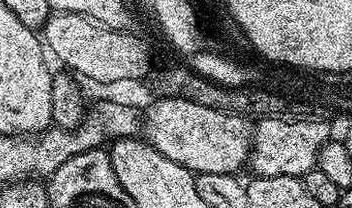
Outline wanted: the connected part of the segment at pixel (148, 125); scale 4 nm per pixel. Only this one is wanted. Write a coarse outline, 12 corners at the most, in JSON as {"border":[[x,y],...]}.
{"border":[[179,97],[144,113],[144,140],[191,173],[237,174],[245,117]]}

